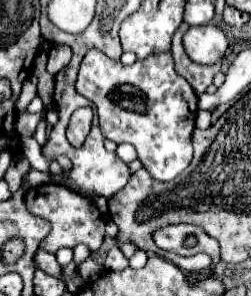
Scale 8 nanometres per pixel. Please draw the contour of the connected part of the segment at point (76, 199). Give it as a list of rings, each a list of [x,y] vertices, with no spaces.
[[[46,183],[46,185],[38,185],[26,191],[26,207],[32,215],[44,217],[50,221],[52,229],[46,235],[46,239],[40,243],[42,249],[56,253],[62,247],[76,247],[78,243],[84,243],[90,247],[90,251],[98,251],[102,241],[104,241],[104,227],[106,221],[102,217],[102,213],[98,211],[98,207],[94,205],[92,199],[86,199],[84,195],[78,195],[76,191],[64,187],[64,185],[56,185],[56,183]]]

